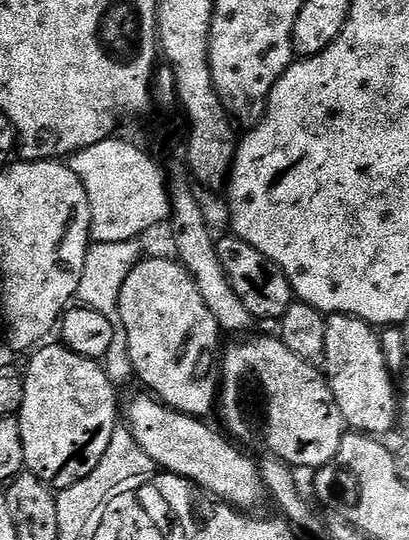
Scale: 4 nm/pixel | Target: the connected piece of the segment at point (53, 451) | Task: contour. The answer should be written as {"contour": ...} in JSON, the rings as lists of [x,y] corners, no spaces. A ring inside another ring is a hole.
{"contour":[[[62,343],[51,344],[44,344],[30,354],[31,362],[25,365],[25,369],[28,374],[35,373],[36,385],[33,376],[25,376],[25,403],[21,403],[17,416],[21,443],[25,443],[26,472],[37,475],[37,479],[58,491],[85,479],[101,462],[121,417],[121,401],[119,405],[119,397],[115,394],[118,393],[117,387],[107,378],[107,371],[100,362],[77,355]],[[55,377],[67,377],[67,382],[55,381]]]}

